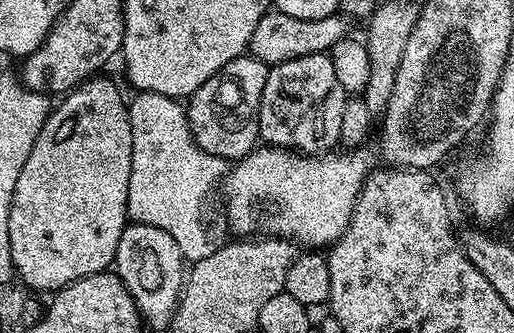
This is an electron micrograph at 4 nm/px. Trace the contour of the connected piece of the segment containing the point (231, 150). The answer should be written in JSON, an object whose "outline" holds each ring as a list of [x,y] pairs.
{"outline":[[[243,55],[232,59],[208,83],[204,83],[200,88],[188,98],[186,105],[186,118],[190,120],[190,130],[196,139],[196,143],[204,150],[217,157],[227,159],[237,159],[246,157],[259,144],[258,116],[260,115],[260,95],[264,95],[264,83],[268,79],[268,67],[257,57]]]}

